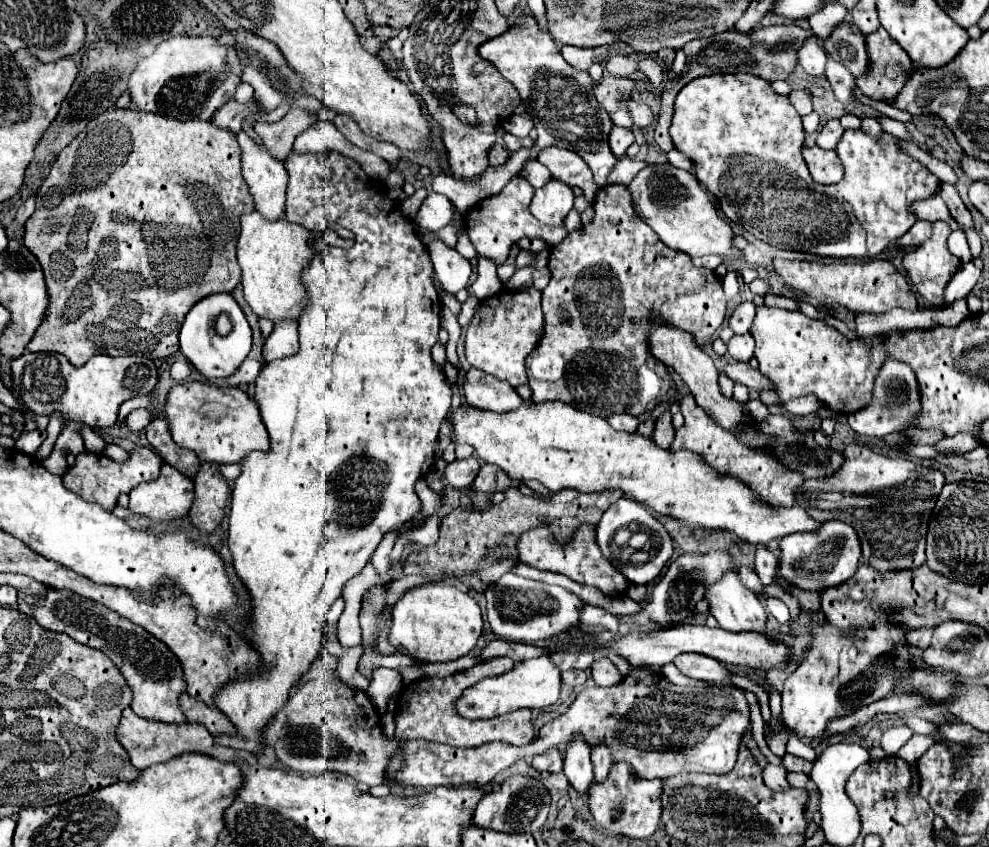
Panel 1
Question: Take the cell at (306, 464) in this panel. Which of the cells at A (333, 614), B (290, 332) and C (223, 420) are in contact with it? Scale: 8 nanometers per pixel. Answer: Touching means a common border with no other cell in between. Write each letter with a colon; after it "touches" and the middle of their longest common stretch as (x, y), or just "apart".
A: touches (328, 609)
B: touches (295, 352)
C: touches (266, 430)

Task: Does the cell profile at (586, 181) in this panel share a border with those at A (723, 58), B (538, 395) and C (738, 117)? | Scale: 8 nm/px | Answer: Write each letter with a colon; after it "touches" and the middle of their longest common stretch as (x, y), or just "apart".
A: apart
B: touches (596, 195)
C: apart

